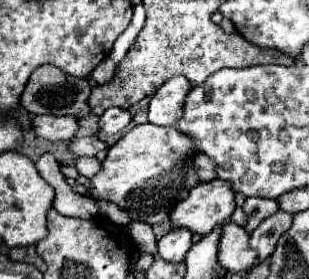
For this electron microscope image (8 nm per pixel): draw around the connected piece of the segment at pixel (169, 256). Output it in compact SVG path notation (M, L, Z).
M171 230L157 242L157 254L167 262L183 262L191 244L191 234L187 230Z

